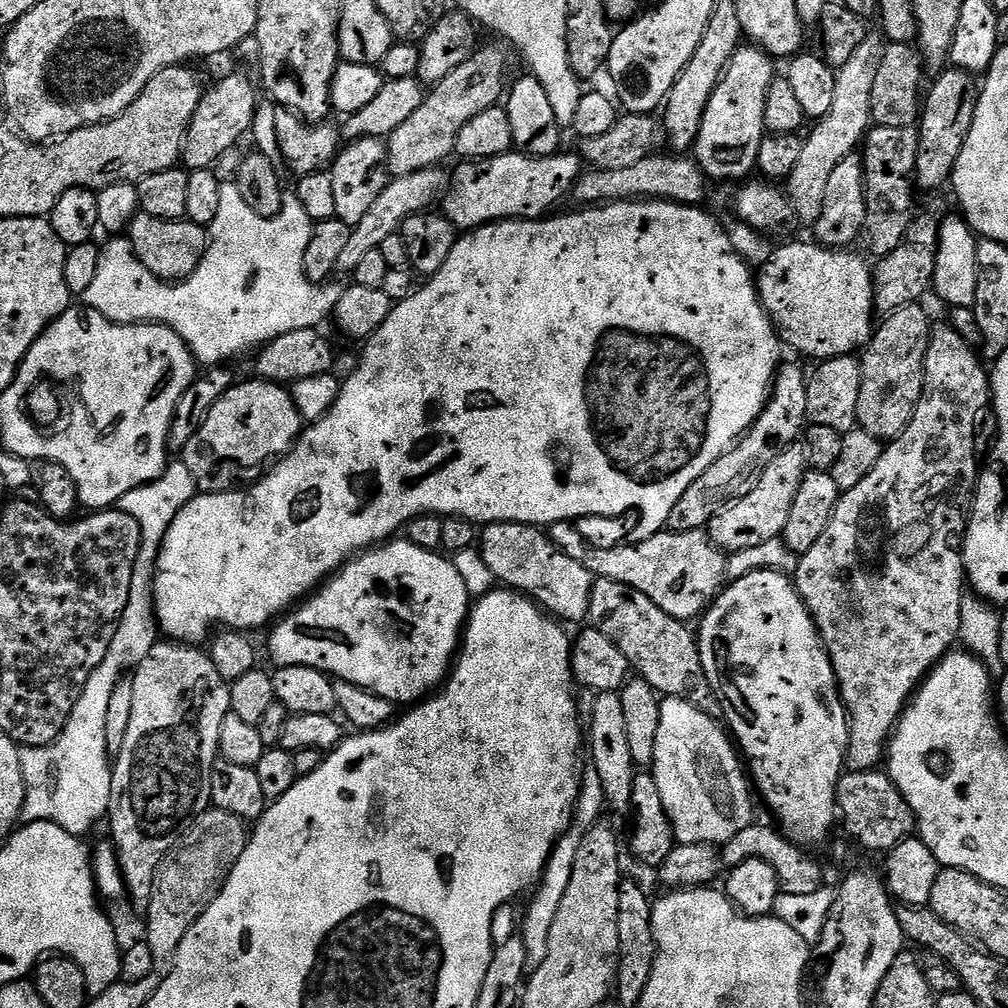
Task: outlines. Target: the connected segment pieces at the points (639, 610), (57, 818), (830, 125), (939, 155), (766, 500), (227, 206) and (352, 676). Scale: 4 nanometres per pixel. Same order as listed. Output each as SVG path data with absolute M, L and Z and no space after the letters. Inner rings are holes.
M597 579L592 586L588 620L591 627L606 634L606 638L610 638L610 642L626 654L629 669L639 679L650 682L652 689L661 697L682 698L713 718L721 715L720 703L710 686L710 678L706 678L706 670L702 670L697 637L685 621L676 620L666 614L666 610L654 606L646 594L625 584L601 579Z
M172 462L154 482L139 484L137 488L130 490L130 494L121 498L118 505L119 511L130 514L130 518L138 522L140 531L138 558L134 562L134 575L130 577L130 598L126 598L126 610L122 610L120 625L110 642L110 650L106 650L106 658L102 658L98 670L90 674L90 682L86 682L60 737L53 744L47 744L41 748L20 748L24 779L22 816L25 821L45 820L62 826L62 830L66 830L71 836L84 838L99 820L103 821L107 817L113 766L106 746L106 714L110 707L110 698L114 695L114 686L118 686L121 680L125 679L126 674L135 670L142 662L142 658L146 658L146 654L150 654L150 650L154 650L154 646L161 639L162 633L160 623L156 620L156 603L154 602L156 560L160 556L160 548L164 544L174 518L178 518L178 514L196 495L198 495L198 489L190 470L186 470L182 462Z
M869 34L862 46L854 50L850 62L846 62L846 66L836 72L834 102L830 105L830 111L811 125L812 133L809 136L803 137L804 145L798 157L798 166L794 166L786 181L786 195L795 219L805 220L808 226L815 225L816 219L822 214L822 202L826 198L830 173L838 167L842 158L853 155L863 145L864 137L868 134L872 124L870 90L874 90L874 77L882 62L884 46L885 41L879 35Z
M944 70L937 76L940 77L933 82L932 89L930 84L923 97L918 121L920 145L914 184L917 189L925 188L928 192L951 181L952 171L955 170L958 162L958 154L962 154L962 146L970 134L970 126L974 126L976 100L980 97L978 80L973 73Z
M803 443L791 444L762 474L758 486L746 494L737 504L722 510L713 520L708 521L706 535L721 552L731 554L750 550L750 546L762 546L762 542L770 542L783 537L786 518L790 518L790 509L794 506L794 498L798 498L798 486L802 486L802 478L808 468L808 459L804 453Z
M224 182L220 185L218 218L214 218L214 222L210 225L210 243L205 248L204 256L198 262L198 266L186 279L179 282L159 280L157 276L150 274L150 270L146 270L144 263L132 253L132 245L127 239L112 238L109 239L112 241L108 245L103 245L100 248L98 270L94 273L94 280L90 282L90 290L84 292L82 300L87 307L98 310L98 314L102 314L107 320L114 321L115 324L164 324L170 330L174 330L174 334L178 334L182 338L182 342L186 342L186 346L192 351L197 365L220 366L228 362L231 356L240 356L243 352L250 351L251 348L253 350L259 349L282 334L290 334L290 330L302 330L309 323L304 306L313 301L314 284L304 273L304 259L306 258L306 246L310 246L313 227L314 221L308 217L306 210L302 210L302 202L298 202L295 195L285 195L284 204L281 206L279 214L267 220L254 214L254 210L250 210L250 206L246 206L246 202L242 202L242 194L238 194L235 183Z
M393 538L377 547L359 553L355 558L349 560L339 572L325 580L303 603L275 621L267 633L267 635L269 634L268 656L273 660L273 665L276 668L298 666L299 664L310 666L314 670L324 672L336 680L345 680L348 684L353 684L359 688L367 688L369 692L386 698L391 704L412 706L423 701L429 694L435 693L447 680L458 655L464 626L468 623L469 611L470 597L468 591L464 583L462 583L462 578L458 574L455 563L447 555L441 554L439 551L422 550L422 546L414 546L407 538Z

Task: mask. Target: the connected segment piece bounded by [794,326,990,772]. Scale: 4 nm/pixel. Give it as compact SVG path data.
M951 326L933 327L932 337L928 340L928 349L926 350L926 362L924 363L924 393L920 396L918 406L914 410L914 418L906 426L906 430L901 436L896 437L885 447L882 458L878 458L878 466L874 466L874 470L870 470L870 474L866 474L866 478L862 478L862 482L858 482L858 486L854 486L854 490L843 493L840 500L836 504L834 514L830 518L830 526L826 526L826 531L823 532L822 538L818 538L818 542L814 542L814 547L806 550L806 554L800 557L800 565L794 574L794 583L798 594L802 598L802 602L808 607L809 614L812 615L812 621L816 623L816 629L820 631L820 641L824 643L824 649L828 651L828 657L832 663L832 669L836 675L836 684L840 687L840 697L844 703L844 709L848 712L848 755L846 764L853 772L870 772L877 767L876 764L885 759L886 749L889 739L895 729L896 723L900 721L900 715L904 713L904 709L908 707L915 691L920 687L921 680L932 671L932 667L938 661L947 656L953 651L954 645L960 638L960 615L962 614L962 598L966 595L966 573L964 571L964 533L968 531L968 517L970 515L970 497L973 495L974 489L978 483L978 464L976 468L976 419L980 416L980 411L983 408L987 409L990 404L990 372L989 369L982 363L981 357L978 355L977 349L972 348L962 338L962 334L958 334Z

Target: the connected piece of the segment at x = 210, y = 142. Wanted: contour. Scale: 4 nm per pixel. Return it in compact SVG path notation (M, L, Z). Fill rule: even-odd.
M236 72L233 76L224 76L212 89L205 91L198 102L198 110L194 110L194 118L188 127L188 133L184 136L184 146L182 149L182 164L188 170L208 170L216 164L240 139L249 135L249 128L254 122L258 98L256 98L256 88L243 76Z

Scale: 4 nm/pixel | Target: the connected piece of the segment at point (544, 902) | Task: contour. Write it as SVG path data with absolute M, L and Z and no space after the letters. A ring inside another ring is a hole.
M588 766L583 769L580 797L576 799L576 810L572 814L572 825L565 832L563 838L552 848L544 874L531 893L532 901L524 912L524 925L519 935L526 946L526 966L529 970L538 967L542 958L546 958L546 942L550 942L550 926L554 926L554 918L558 914L558 905L570 887L570 874L574 870L574 858L578 854L578 846L587 832L601 819L600 811L606 808L602 782L598 778L598 770Z

